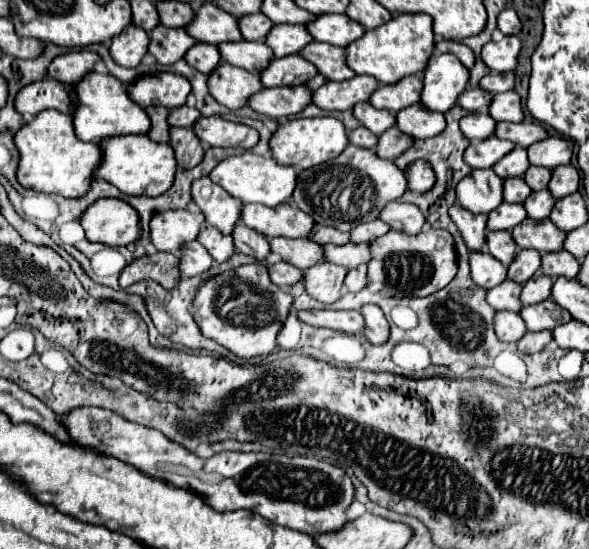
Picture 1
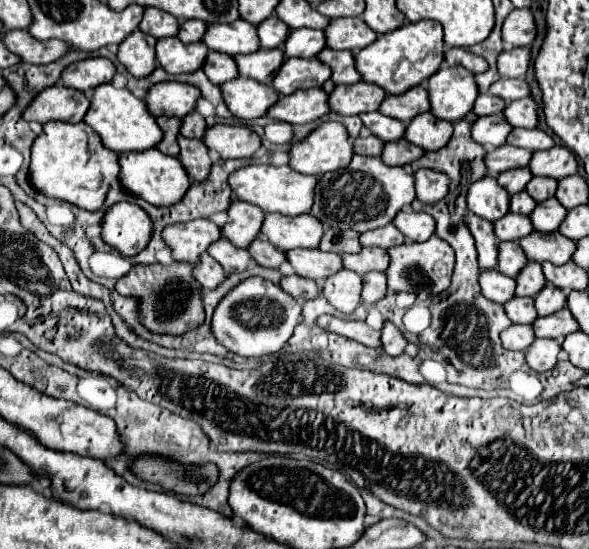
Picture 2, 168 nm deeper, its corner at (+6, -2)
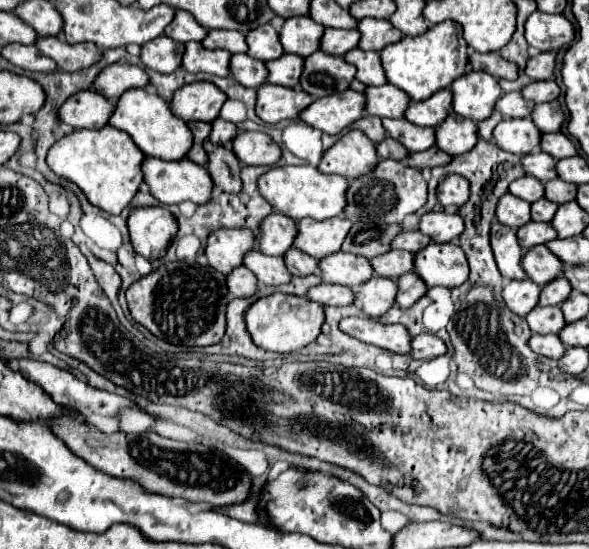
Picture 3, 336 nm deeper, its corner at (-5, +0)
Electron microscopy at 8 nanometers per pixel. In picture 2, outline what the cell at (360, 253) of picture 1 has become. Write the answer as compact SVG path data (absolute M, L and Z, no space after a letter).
M361 248L357 254L345 254L341 256L347 270L353 270L357 274L365 274L371 270L383 272L389 264L389 256L383 248Z

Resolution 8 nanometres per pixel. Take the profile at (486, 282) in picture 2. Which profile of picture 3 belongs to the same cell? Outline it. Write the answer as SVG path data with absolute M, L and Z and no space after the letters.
M520 280L520 282L506 282L504 286L504 302L516 316L526 316L540 298L540 286L536 286L532 280Z

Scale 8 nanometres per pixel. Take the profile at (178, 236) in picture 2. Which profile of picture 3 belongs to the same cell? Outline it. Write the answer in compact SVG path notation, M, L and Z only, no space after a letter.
M220 228L210 234L206 246L208 264L222 274L230 274L236 266L244 264L244 256L254 248L254 234L246 228Z

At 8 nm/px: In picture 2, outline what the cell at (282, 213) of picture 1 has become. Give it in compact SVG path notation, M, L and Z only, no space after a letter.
M267 212L265 224L261 224L261 236L283 252L293 248L317 248L323 236L323 226L311 214L293 218Z

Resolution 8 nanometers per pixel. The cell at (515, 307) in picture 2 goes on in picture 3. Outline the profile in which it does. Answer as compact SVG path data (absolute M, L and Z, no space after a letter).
M536 306L536 310L526 316L526 320L530 324L530 330L536 334L558 334L566 326L566 320L558 306Z

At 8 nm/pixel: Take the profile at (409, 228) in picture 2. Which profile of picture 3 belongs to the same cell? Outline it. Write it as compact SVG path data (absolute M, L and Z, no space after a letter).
M428 212L420 218L420 232L428 234L432 242L452 242L464 232L464 220L460 214L450 212Z

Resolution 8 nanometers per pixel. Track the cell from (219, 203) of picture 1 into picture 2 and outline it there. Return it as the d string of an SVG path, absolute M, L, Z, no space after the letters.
M231 200L229 208L227 208L229 222L225 226L221 226L221 232L235 246L247 248L259 236L263 214L265 212L261 208L257 208L249 202Z

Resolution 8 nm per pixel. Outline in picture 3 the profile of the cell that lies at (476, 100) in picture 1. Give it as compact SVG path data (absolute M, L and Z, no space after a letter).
M508 92L504 94L498 104L496 104L496 110L504 116L504 118L526 118L532 114L534 110L534 102L528 102L522 98L520 92Z

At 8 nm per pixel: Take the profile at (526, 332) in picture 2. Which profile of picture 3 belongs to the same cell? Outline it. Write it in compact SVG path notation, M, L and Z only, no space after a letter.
M534 334L530 338L530 348L536 352L536 354L542 354L546 358L552 358L552 360L558 360L560 356L564 356L564 344L560 342L560 338L556 334Z

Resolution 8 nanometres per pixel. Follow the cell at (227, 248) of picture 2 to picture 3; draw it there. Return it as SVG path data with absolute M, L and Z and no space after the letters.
M256 250L246 254L244 266L248 270L252 270L264 286L280 286L280 284L288 284L292 280L292 274L284 266L282 258L272 258L272 256L266 256Z

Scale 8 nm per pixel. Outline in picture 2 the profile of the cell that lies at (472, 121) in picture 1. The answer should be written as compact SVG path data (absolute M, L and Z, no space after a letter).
M491 114L491 116L481 116L473 122L471 126L471 136L477 144L481 144L487 152L505 144L507 134L511 132L509 122L501 114Z

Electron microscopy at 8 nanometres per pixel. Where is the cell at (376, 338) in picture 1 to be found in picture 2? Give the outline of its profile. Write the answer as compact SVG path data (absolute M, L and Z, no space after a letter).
M385 320L383 328L381 328L381 344L389 356L399 356L399 354L403 354L407 340L401 336L401 332L389 320Z

